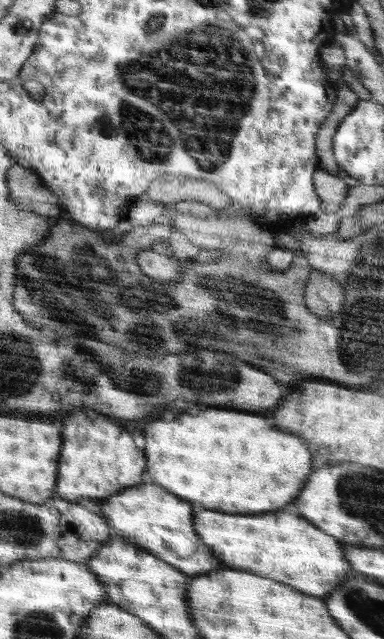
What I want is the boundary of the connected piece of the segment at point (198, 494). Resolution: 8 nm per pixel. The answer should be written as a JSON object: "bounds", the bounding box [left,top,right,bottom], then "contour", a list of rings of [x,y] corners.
{"bounds":[141,410,312,512],"contour":[[[204,410],[200,414],[184,412],[176,416],[176,420],[164,422],[162,418],[151,418],[146,424],[141,425],[144,430],[149,482],[154,482],[172,494],[180,494],[180,498],[188,502],[198,502],[204,508],[222,510],[222,512],[270,512],[280,510],[290,504],[294,498],[300,498],[298,492],[306,488],[308,474],[312,470],[312,458],[308,452],[308,442],[298,435],[276,427],[276,422],[266,420],[262,416],[234,412],[234,410]]]}

